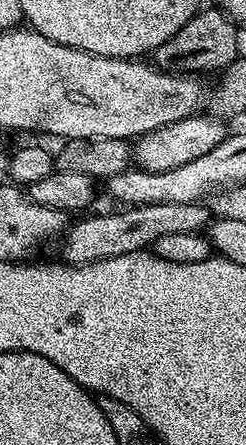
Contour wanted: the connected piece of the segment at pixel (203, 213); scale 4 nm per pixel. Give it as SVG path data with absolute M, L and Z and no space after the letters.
M181 201L141 203L124 206L119 209L123 211L111 211L108 215L88 214L83 217L88 217L88 219L68 226L61 239L63 255L67 258L66 262L71 265L96 263L98 259L121 257L125 253L148 250L161 237L169 237L173 233L202 232L213 219L213 214L211 215L207 205L203 201L197 203L182 203Z

